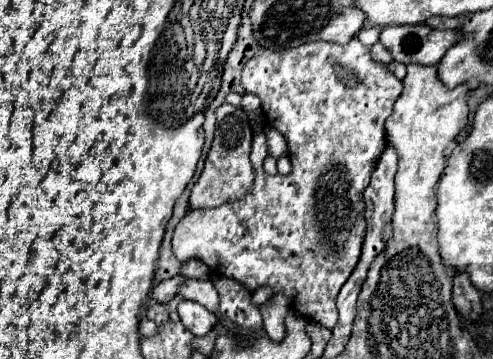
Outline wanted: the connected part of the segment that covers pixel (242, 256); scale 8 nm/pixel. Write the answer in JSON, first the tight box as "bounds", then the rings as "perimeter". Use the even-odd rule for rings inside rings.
{"bounds":[174,38,402,330],"perimeter":[[[352,38],[344,46],[332,42],[306,42],[286,50],[266,48],[262,54],[252,56],[246,62],[242,86],[246,92],[260,98],[266,122],[288,140],[292,172],[288,176],[270,176],[264,172],[262,162],[268,156],[266,136],[263,132],[254,133],[250,160],[256,180],[252,190],[242,200],[222,204],[218,208],[190,208],[174,230],[174,256],[180,262],[200,260],[212,272],[238,280],[250,292],[260,286],[272,286],[276,280],[276,292],[282,290],[292,302],[298,300],[298,312],[302,316],[308,316],[308,320],[316,320],[324,328],[332,330],[338,322],[336,296],[358,262],[366,234],[362,192],[370,182],[378,156],[384,150],[386,138],[382,128],[402,92],[402,82],[388,72],[386,64],[372,58],[370,46],[364,46],[358,38]],[[332,62],[348,62],[352,70],[366,70],[366,78],[360,86],[346,88],[336,78]]]}

